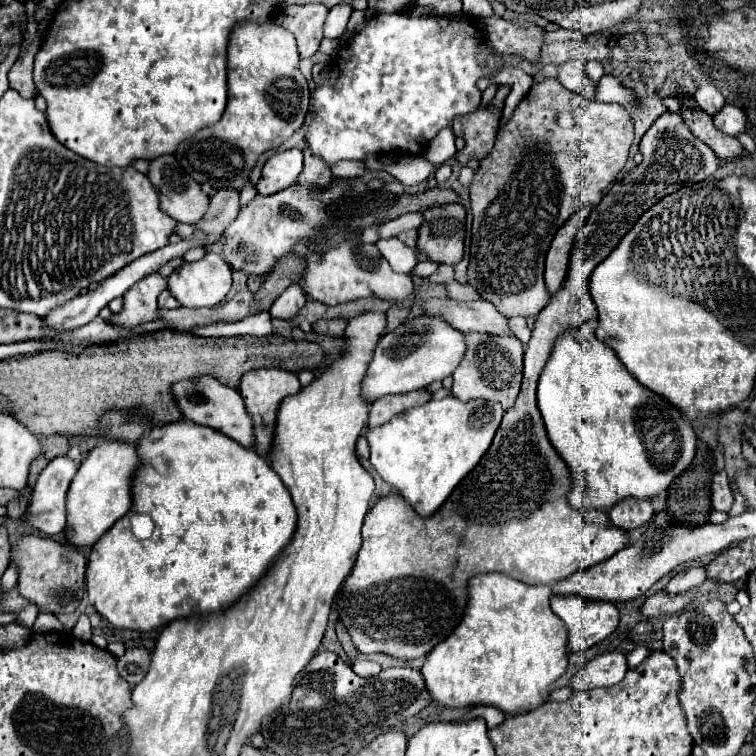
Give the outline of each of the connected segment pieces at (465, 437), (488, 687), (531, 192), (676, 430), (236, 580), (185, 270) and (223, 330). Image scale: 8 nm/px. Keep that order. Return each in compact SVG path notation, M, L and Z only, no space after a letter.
M450 394L442 400L430 400L422 406L410 408L394 416L390 422L376 426L374 430L368 430L366 438L370 444L370 464L382 476L384 482L388 482L398 490L398 494L414 508L416 514L424 518L432 516L446 502L446 498L456 488L456 484L480 462L484 452L490 448L502 416L504 416L504 408L498 402L490 402L482 398L462 402Z
M478 574L468 584L468 596L462 624L422 666L430 700L444 708L496 706L504 714L540 708L550 698L550 684L568 666L566 628L550 610L550 588L528 586L504 574Z
M538 78L536 84L532 86L532 90L524 96L524 100L516 106L514 114L510 116L510 120L506 124L500 126L498 130L498 136L496 136L496 146L494 150L490 152L490 156L486 160L480 162L480 168L476 170L476 176L474 176L474 182L470 186L470 204L472 204L472 216L474 216L474 222L472 222L472 240L470 240L470 264L468 264L468 284L476 288L476 292L492 302L496 306L498 312L502 312L506 318L512 318L512 316L524 316L524 318L530 318L530 316L538 316L540 310L550 302L550 294L546 290L546 284L544 284L544 258L546 258L546 252L548 252L548 246L556 234L556 230L586 202L592 202L592 204L598 204L602 198L604 198L604 190L608 190L616 176L620 174L620 170L624 168L626 160L628 160L628 150L632 146L632 140L634 140L634 126L632 122L628 120L624 108L620 104L602 104L602 102L590 102L590 100L584 100L582 96L576 96L576 92L570 92L566 90L556 78Z
M582 324L568 328L554 344L548 364L538 382L538 408L546 424L546 432L560 456L578 474L570 492L574 508L602 508L608 510L622 498L654 498L660 490L668 488L692 462L696 454L696 436L692 424L686 422L674 406L660 396L642 388L630 376L618 356L602 342L598 342L594 328Z
M180 420L180 422L168 424L168 426L154 426L152 432L146 438L138 440L136 446L138 446L138 454L142 458L142 466L140 466L138 476L132 486L132 496L134 496L132 512L148 514L154 520L156 528L148 540L138 540L138 538L134 538L134 534L130 530L130 518L124 516L94 544L88 572L86 572L86 592L88 592L90 604L94 604L98 614L102 618L106 618L114 628L138 630L138 632L150 632L150 630L166 626L174 620L192 618L192 614L206 616L206 614L224 612L226 608L236 604L248 590L252 590L260 582L260 578L270 570L270 566L282 556L282 552L290 544L294 530L296 530L296 510L294 510L290 492L286 490L286 486L278 478L278 474L272 472L272 466L266 464L266 460L262 460L262 456L256 454L256 450L242 448L236 440L230 440L228 436L216 432L214 428L198 426L190 420Z
M214 252L198 262L186 262L168 276L168 288L182 308L214 308L232 286L232 270Z
M262 312L256 318L250 316L244 322L232 322L232 324L212 324L194 330L196 336L240 336L240 334L252 334L252 336L272 336L274 326L270 318Z

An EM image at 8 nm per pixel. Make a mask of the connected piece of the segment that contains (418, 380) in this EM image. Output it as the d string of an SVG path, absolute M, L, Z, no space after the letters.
M418 316L412 322L400 324L396 330L380 338L374 358L368 364L368 372L362 380L362 398L372 404L388 394L404 394L426 388L432 382L440 382L456 370L464 350L466 342L462 332L454 330L440 318Z

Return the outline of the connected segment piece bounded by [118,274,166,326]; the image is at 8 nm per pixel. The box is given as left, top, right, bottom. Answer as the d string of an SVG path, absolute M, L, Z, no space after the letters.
M154 274L142 280L138 288L132 288L124 298L122 312L118 312L118 320L122 320L122 324L118 326L136 326L154 320L156 300L160 292L164 292L164 282L166 282L164 276Z

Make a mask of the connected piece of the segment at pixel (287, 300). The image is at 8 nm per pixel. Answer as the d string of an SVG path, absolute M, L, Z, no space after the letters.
M292 282L278 298L276 302L272 304L270 308L270 314L272 318L290 318L290 316L296 316L298 310L306 304L306 296L302 294L302 288L298 282Z

